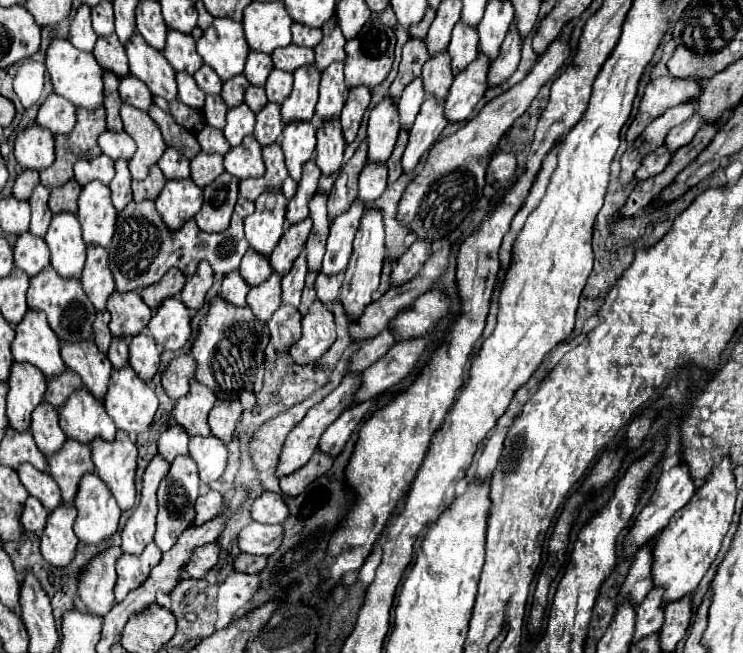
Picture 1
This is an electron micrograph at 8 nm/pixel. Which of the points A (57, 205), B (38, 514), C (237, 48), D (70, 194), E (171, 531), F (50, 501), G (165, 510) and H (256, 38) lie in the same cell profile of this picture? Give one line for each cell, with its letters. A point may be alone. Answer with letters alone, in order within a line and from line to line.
A D
B
C
E G
F
H

